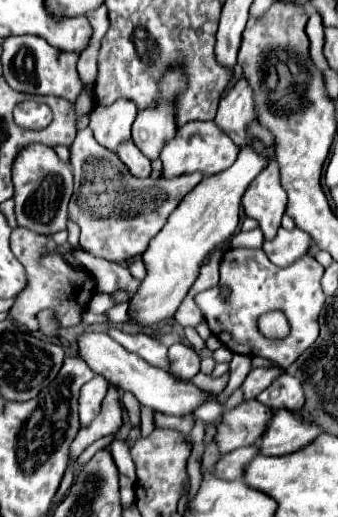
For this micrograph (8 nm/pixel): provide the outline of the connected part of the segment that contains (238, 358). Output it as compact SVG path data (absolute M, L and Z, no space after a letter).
M233 354L233 360L229 364L229 382L227 382L227 387L218 395L218 403L225 403L234 390L239 390L241 380L249 374L249 368L251 368L249 356Z

